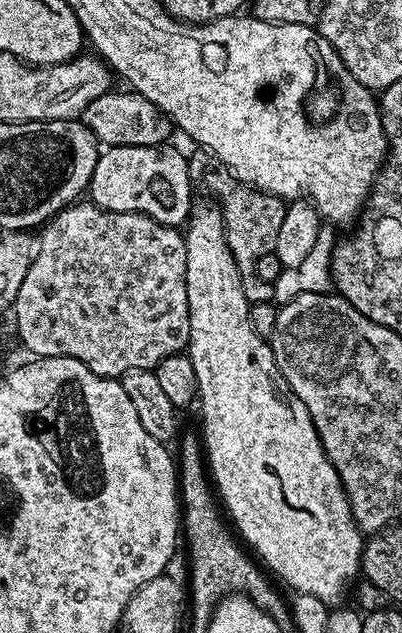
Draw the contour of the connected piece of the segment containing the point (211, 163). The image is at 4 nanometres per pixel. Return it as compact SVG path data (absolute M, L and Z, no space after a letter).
M197 151L197 154L189 157L190 178L194 182L202 181L219 202L219 208L225 220L225 238L237 269L241 273L245 298L251 303L273 301L273 283L264 282L256 274L256 263L263 255L272 253L277 248L277 236L279 227L283 227L286 202L282 198L265 193L262 189L254 189L253 186L245 184L240 176L234 175L222 165L220 156L208 151Z

